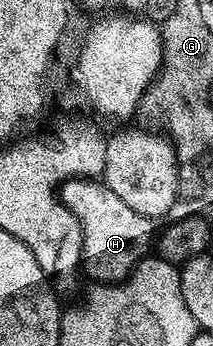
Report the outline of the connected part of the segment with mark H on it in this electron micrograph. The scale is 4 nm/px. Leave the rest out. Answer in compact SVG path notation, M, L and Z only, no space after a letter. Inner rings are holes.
M74 178L61 187L60 197L66 207L74 213L82 225L82 253L84 255L84 270L95 278L98 284L121 284L133 274L139 262L151 253L150 241L154 238L155 223L151 219L140 216L116 192L112 192L101 181Z

